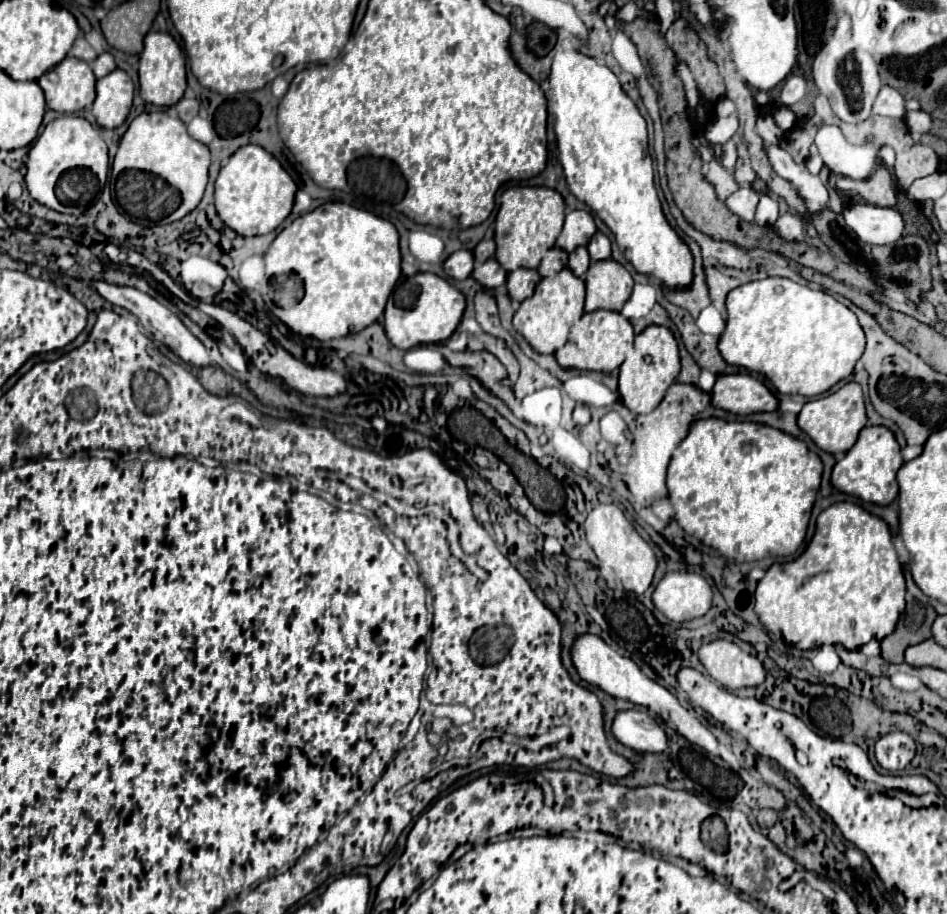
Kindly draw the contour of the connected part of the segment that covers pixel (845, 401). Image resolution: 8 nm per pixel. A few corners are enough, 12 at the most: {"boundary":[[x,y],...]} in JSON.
{"boundary":[[849,382],[803,406],[799,428],[845,454],[865,426],[863,392]]}

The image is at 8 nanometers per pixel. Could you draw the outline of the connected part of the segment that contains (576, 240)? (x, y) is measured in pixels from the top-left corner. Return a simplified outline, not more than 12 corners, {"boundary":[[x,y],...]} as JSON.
{"boundary":[[573,210],[557,246],[573,252],[587,246],[595,230],[587,210]]}

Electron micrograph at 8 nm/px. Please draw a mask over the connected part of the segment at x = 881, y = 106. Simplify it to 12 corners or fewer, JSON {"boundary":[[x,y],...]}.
{"boundary":[[883,86],[873,114],[903,118],[903,96]]}

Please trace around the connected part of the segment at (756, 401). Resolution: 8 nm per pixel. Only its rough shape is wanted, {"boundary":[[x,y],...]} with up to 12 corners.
{"boundary":[[751,374],[717,376],[715,408],[745,416],[777,398]]}

